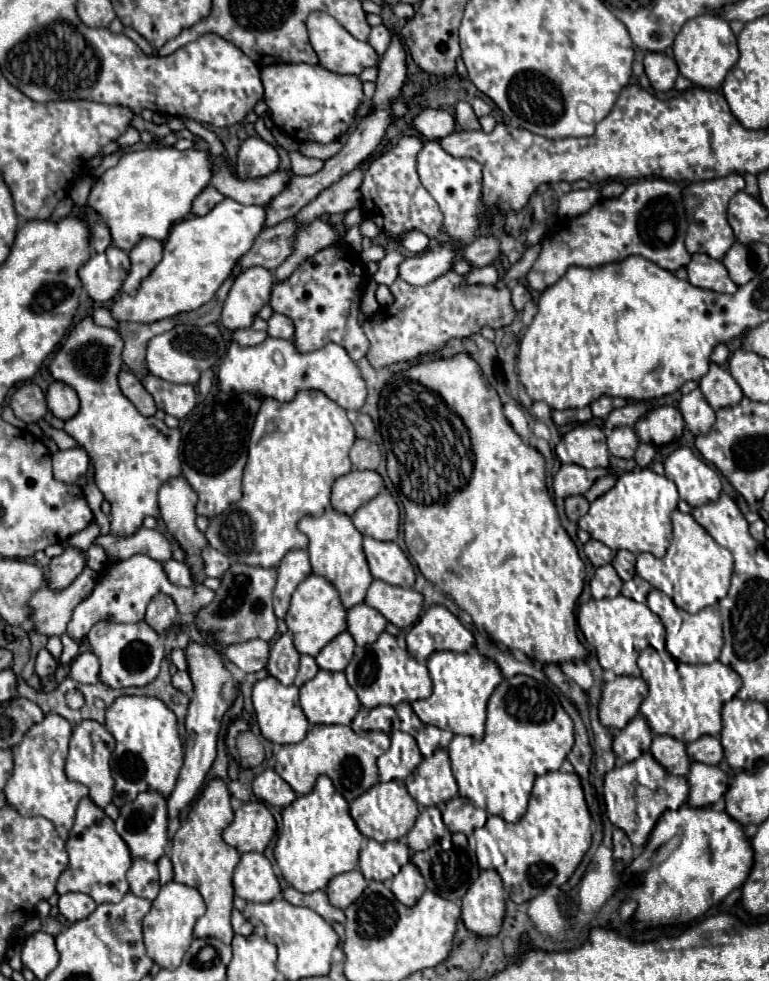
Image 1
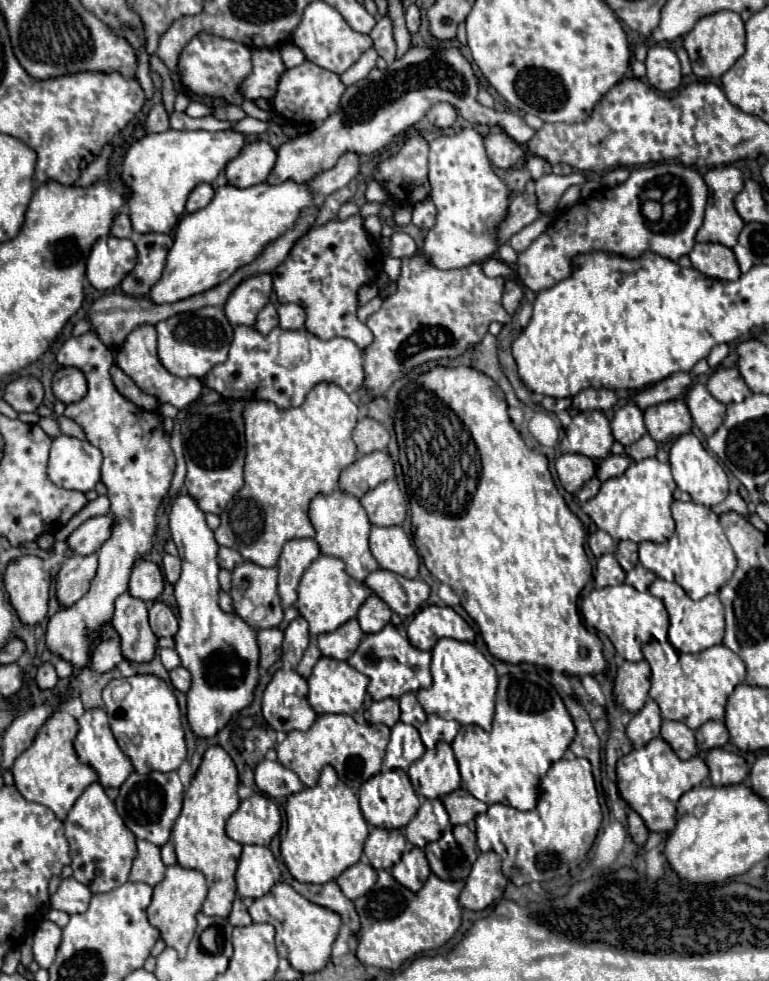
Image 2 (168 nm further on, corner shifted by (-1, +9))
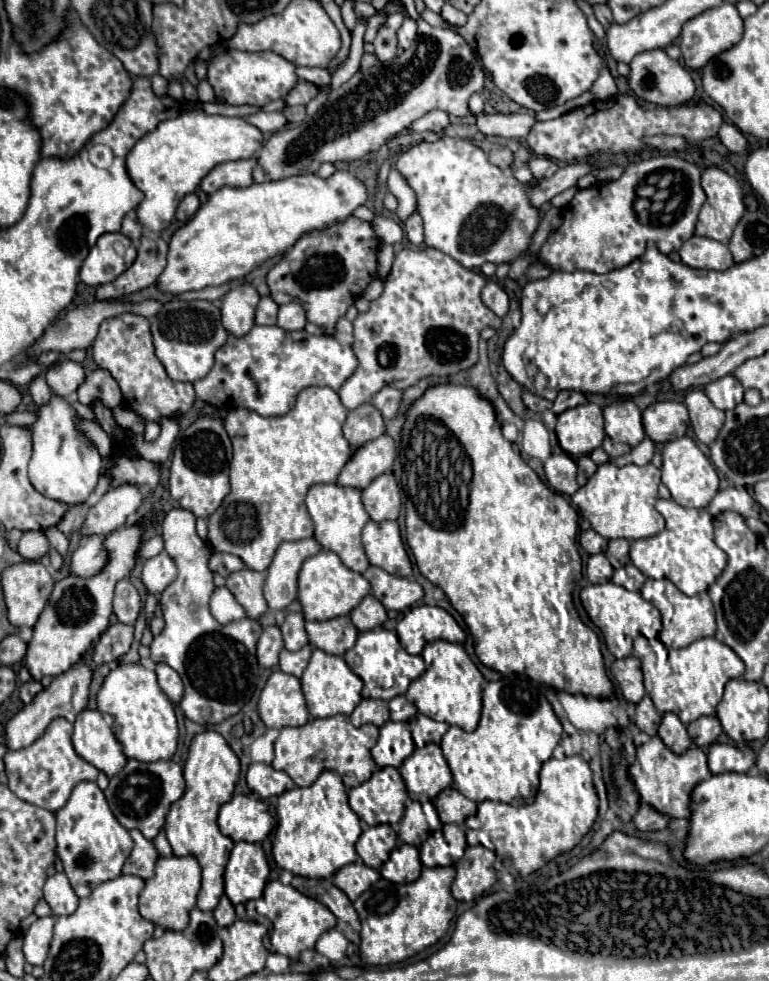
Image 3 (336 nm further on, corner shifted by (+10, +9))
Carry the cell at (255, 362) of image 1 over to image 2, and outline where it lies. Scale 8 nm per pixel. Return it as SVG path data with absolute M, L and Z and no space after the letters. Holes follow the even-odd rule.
M236 326L234 340L230 344L228 360L218 364L206 376L208 388L216 390L222 398L232 400L270 400L278 408L300 406L306 400L306 394L318 382L332 382L340 386L346 394L354 394L364 384L364 366L362 366L362 350L348 338L332 338L320 340L310 332L304 332L308 338L308 360L296 360L292 366L276 364L278 356L278 336L282 328L274 328L270 334L262 336L250 326Z

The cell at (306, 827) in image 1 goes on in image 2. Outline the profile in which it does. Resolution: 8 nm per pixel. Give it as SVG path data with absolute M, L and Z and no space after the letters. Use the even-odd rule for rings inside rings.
M326 766L314 788L304 788L286 802L286 836L280 852L290 874L298 882L324 884L336 880L346 868L356 864L362 856L368 838L368 824L360 812L356 794L340 782L332 766Z

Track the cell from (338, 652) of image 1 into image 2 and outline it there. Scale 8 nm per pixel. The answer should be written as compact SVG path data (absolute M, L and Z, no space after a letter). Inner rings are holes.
M350 620L334 632L320 634L318 648L328 658L348 660L350 654L354 654L354 650L358 648L358 642L362 640L362 636L364 636L364 632L360 630L360 624L356 620Z

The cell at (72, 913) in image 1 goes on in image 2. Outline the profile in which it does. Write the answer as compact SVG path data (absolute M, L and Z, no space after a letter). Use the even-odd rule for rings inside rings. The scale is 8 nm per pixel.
M66 878L60 882L56 894L50 898L52 908L62 910L66 914L78 914L78 912L86 912L88 904L90 904L92 892L80 884L74 878Z

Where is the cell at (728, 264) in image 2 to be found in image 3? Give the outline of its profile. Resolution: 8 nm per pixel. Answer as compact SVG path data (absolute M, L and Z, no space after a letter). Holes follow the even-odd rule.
M691 236L687 242L683 242L683 246L679 248L679 254L681 254L681 260L691 268L727 270L735 264L725 244L705 236Z

